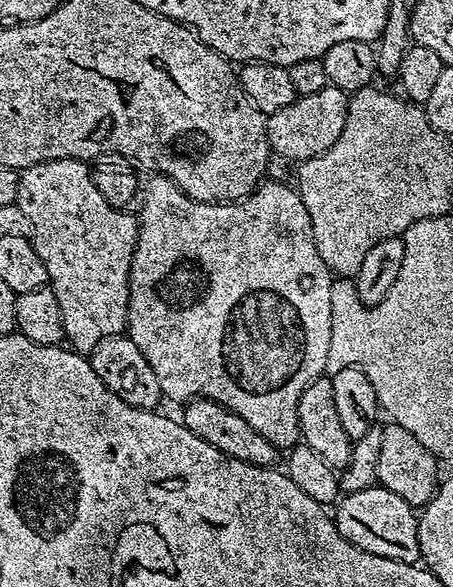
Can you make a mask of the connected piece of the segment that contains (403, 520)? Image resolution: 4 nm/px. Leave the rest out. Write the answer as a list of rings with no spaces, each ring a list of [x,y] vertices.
[[[375,485],[360,489],[356,493],[345,493],[337,500],[332,518],[340,537],[356,545],[356,549],[364,553],[376,553],[376,557],[388,557],[401,563],[419,562],[418,515],[415,508],[410,507],[408,501],[396,497],[392,489]]]

